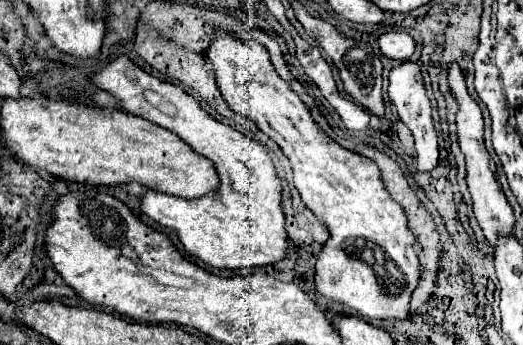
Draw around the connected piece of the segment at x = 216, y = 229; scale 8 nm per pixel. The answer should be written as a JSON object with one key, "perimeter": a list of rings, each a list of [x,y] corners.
{"perimeter":[[[126,55],[116,57],[88,77],[98,89],[114,95],[126,113],[166,127],[216,167],[220,187],[204,197],[184,199],[162,191],[144,191],[140,195],[140,209],[144,215],[162,227],[174,229],[190,255],[218,269],[264,267],[286,257],[288,237],[280,201],[282,185],[262,145],[246,139],[230,125],[212,119],[182,87],[148,75]]]}

